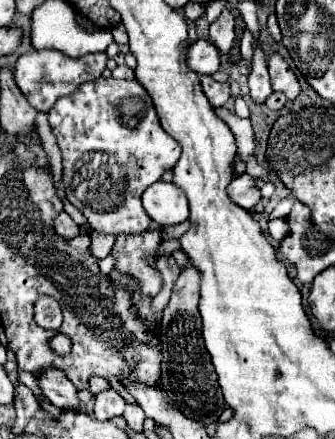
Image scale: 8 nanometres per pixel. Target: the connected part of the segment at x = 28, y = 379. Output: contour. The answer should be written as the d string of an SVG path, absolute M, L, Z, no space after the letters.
M17 368L19 381L25 384L36 396L44 396L42 394L42 390L40 390L40 386L38 386L38 380L36 380L35 376L26 372L20 368Z

